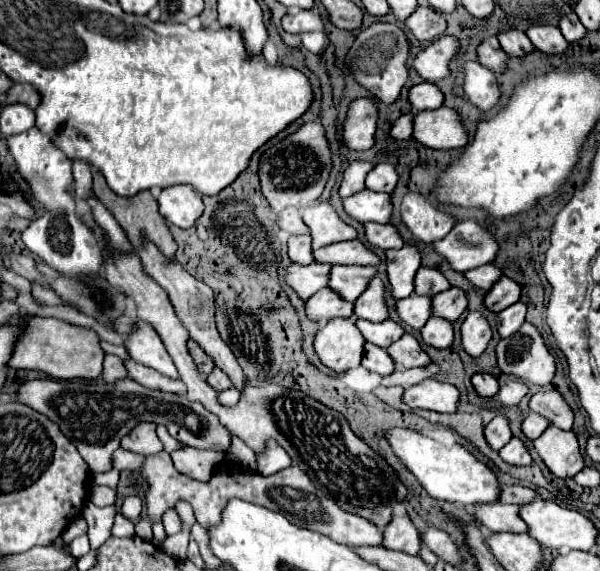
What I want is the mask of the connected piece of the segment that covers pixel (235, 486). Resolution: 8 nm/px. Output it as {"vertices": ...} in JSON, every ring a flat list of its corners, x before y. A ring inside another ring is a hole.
{"vertices":[[167,451,159,455,149,455,141,467,141,477,145,481,145,503,147,503,147,517,157,523,165,509,173,507,177,499,185,499,193,505,195,517,203,527,215,527,223,517,223,507,227,507,227,499,243,499,255,505,269,507,271,511,279,511,291,523,313,529,321,535,331,537,335,543,343,543,347,547,383,547,383,529,375,527,369,519,361,519,359,515,351,515,343,511,335,501,327,499,309,479,309,475,299,469,295,463,287,469,281,469,275,475,263,477,259,473,247,473,245,469,235,469,235,465,225,465,217,473,213,473,209,483,195,481,183,473,179,473]]}

